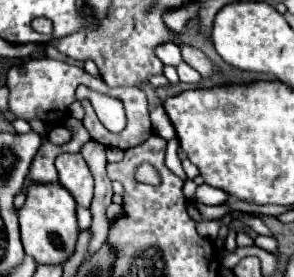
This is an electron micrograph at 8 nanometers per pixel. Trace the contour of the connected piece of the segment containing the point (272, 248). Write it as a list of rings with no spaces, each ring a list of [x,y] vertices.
[[[256,236],[256,238],[254,238],[254,244],[256,244],[258,248],[264,248],[266,252],[278,254],[278,242],[276,242],[272,236]]]

